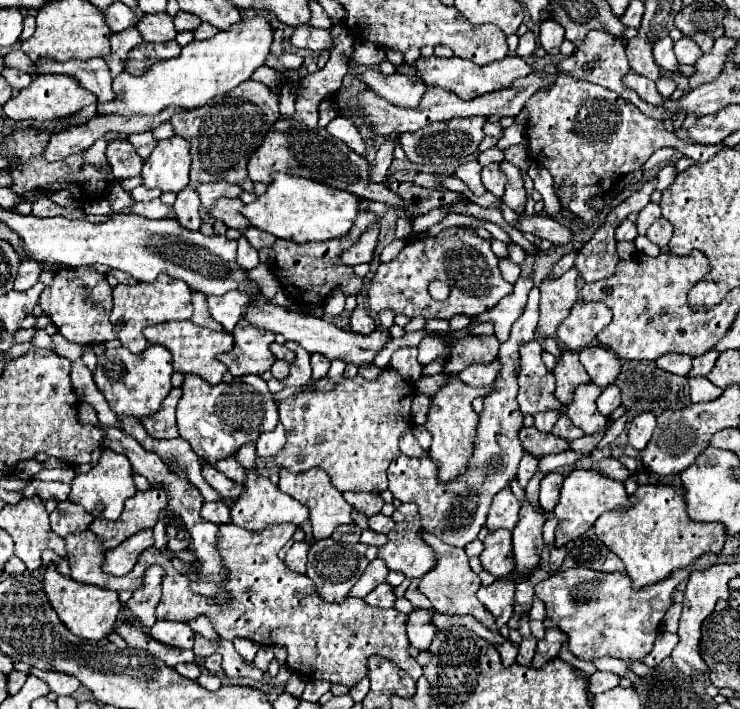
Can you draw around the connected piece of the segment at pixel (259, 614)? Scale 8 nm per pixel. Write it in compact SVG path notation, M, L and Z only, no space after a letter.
M282 523L278 527L268 527L260 535L250 535L252 531L244 531L236 525L220 525L220 555L224 555L224 565L228 567L232 579L228 581L228 591L232 591L232 603L218 607L212 605L210 599L196 595L188 587L188 579L178 571L172 571L172 565L160 551L150 547L144 551L136 563L136 567L124 577L104 575L100 565L104 561L104 551L100 547L100 539L92 535L92 531L66 535L66 549L70 561L70 577L80 583L100 585L100 579L108 589L114 591L136 591L142 583L142 575L152 565L166 567L166 587L162 587L162 601L156 609L158 619L166 621L190 621L198 615L206 615L216 633L222 639L232 641L234 637L250 639L258 645L280 645L288 651L288 667L294 671L302 671L302 675L312 675L306 679L322 679L328 683L340 683L346 687L354 687L360 679L368 675L368 657L380 655L392 663L396 663L408 677L414 681L420 679L422 667L408 655L408 637L404 635L404 619L406 615L396 609L380 609L368 607L364 599L348 597L340 603L324 603L314 589L312 579L306 575L288 571L284 561L278 557L278 551L292 539L296 525Z

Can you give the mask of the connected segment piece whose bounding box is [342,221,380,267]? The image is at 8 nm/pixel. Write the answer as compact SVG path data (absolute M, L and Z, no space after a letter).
M372 223L368 227L368 231L364 231L358 239L358 243L354 243L348 251L344 251L342 261L344 265L358 265L358 263L370 263L374 257L374 249L378 245L378 233L380 233L380 223Z

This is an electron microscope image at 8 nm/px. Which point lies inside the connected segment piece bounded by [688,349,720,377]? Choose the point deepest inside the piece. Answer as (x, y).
(702, 365)

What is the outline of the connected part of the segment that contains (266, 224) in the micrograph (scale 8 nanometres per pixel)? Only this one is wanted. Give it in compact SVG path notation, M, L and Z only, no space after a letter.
M288 173L272 175L272 183L266 193L260 195L254 203L248 203L240 213L250 221L252 227L272 233L278 239L288 239L294 243L308 241L330 241L348 235L354 217L358 215L360 199L352 193L320 185L312 179L294 177Z

